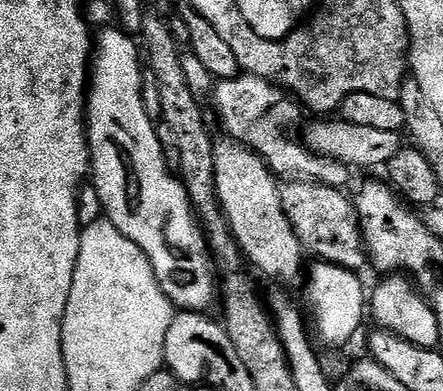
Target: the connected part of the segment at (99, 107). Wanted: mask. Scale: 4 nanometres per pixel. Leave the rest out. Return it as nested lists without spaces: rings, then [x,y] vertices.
[[[109,26],[99,35],[95,37],[94,55],[90,61],[86,131],[90,153],[90,180],[98,190],[98,198],[104,207],[103,215],[148,255],[156,281],[177,309],[204,312],[211,306],[215,296],[217,299],[218,272],[208,247],[207,235],[198,223],[196,209],[192,207],[192,199],[188,197],[184,183],[170,167],[161,133],[160,136],[156,133],[154,120],[147,116],[143,102],[146,75],[140,69],[141,49],[136,49],[136,40],[123,27]]]

